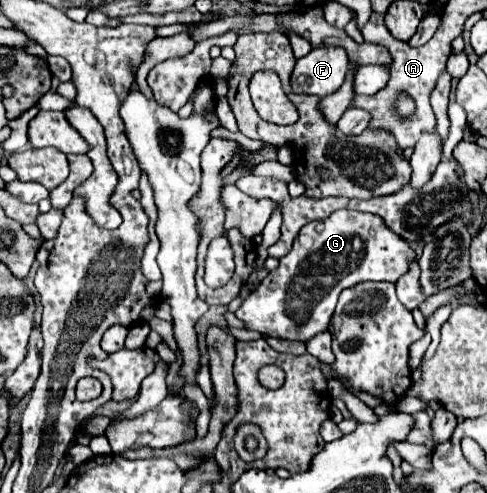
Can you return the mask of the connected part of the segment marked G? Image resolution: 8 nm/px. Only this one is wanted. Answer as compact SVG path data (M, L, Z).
M338 209L322 221L306 223L288 255L266 279L250 291L236 311L246 329L258 329L278 339L310 341L316 333L326 331L334 313L338 295L362 281L396 283L416 253L392 229L386 229L382 217L362 211Z

